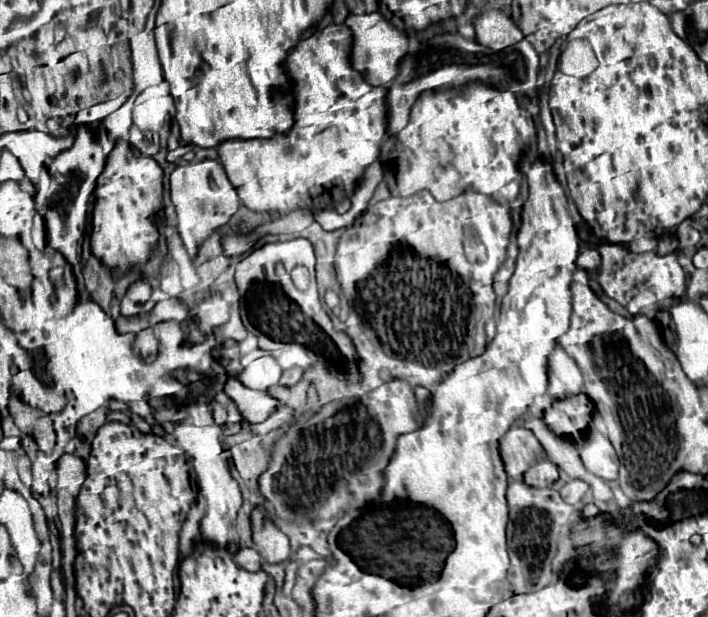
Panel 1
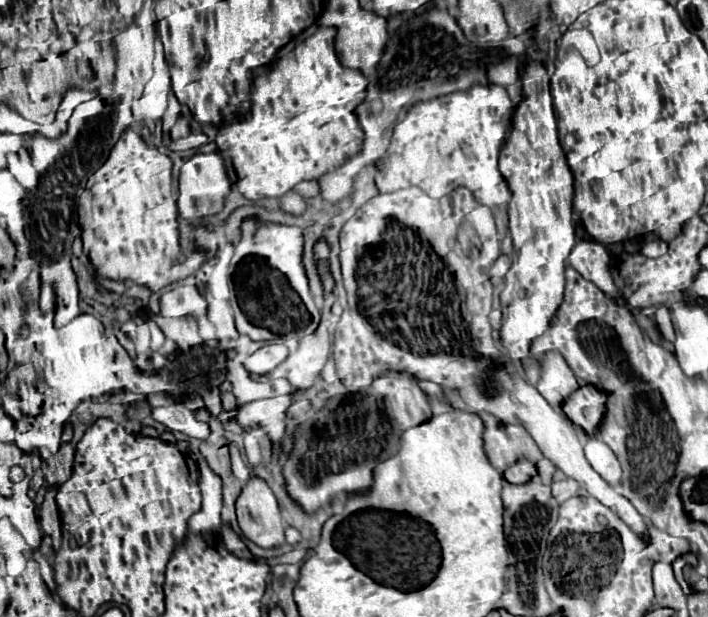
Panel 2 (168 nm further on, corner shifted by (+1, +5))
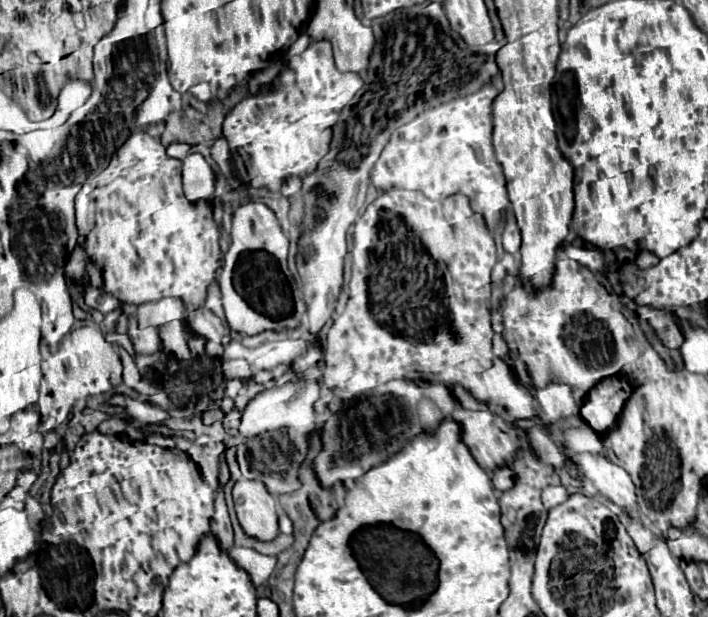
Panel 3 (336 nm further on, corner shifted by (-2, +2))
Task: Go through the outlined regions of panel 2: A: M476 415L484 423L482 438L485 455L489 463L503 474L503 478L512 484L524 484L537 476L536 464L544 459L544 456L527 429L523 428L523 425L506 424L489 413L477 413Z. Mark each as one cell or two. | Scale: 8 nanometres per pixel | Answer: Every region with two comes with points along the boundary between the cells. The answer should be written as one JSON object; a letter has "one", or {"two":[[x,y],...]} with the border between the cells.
{"A":{"two":[[535,464],[528,460],[519,460],[511,464],[503,473]]}}

